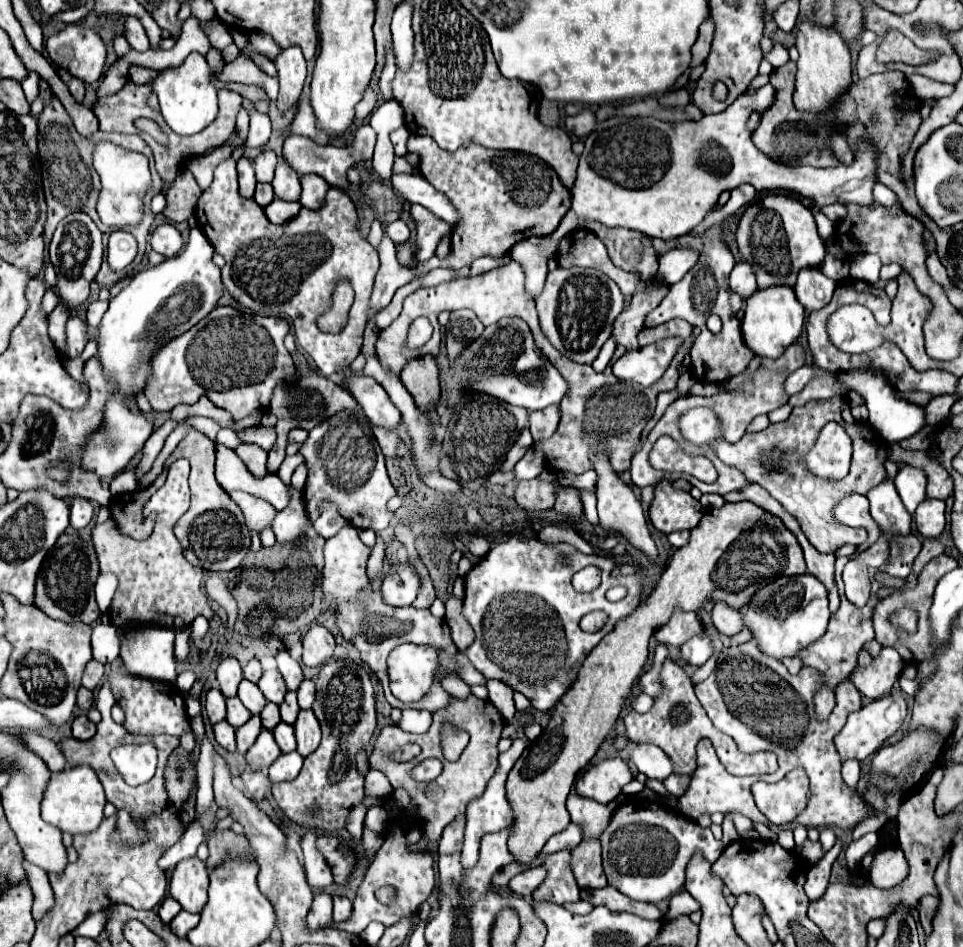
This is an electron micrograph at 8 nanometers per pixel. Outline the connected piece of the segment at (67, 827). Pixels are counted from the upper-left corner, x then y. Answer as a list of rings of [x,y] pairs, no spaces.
[[[81,765],[81,767],[65,767],[63,771],[57,771],[51,775],[47,789],[43,793],[43,801],[41,801],[41,817],[59,827],[61,831],[67,831],[71,835],[77,833],[89,833],[93,829],[99,827],[101,819],[103,819],[103,807],[105,807],[105,795],[103,795],[103,787],[95,775],[93,769],[89,769],[89,765]]]

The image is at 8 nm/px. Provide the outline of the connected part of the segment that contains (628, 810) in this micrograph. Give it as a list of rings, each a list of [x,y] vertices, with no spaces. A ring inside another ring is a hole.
[[[641,799],[623,803],[599,839],[609,885],[633,901],[645,903],[659,903],[681,891],[687,863],[695,853],[701,853],[709,863],[715,863],[725,849],[725,845],[713,837],[711,829],[699,827],[695,821],[681,817],[681,813],[663,803]]]

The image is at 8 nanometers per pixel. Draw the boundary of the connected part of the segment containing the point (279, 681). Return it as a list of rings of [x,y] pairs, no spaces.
[[[273,669],[273,671],[265,671],[257,685],[259,685],[259,689],[263,691],[265,699],[271,701],[271,703],[277,703],[277,705],[283,701],[285,693],[287,693],[285,681],[283,681],[283,677],[281,677],[281,673],[279,673],[277,669]]]

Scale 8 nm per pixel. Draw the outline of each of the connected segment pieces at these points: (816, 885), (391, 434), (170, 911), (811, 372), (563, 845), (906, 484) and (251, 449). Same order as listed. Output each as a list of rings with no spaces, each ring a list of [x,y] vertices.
[[[837,839],[837,843],[825,853],[825,857],[811,867],[809,877],[807,877],[807,883],[805,883],[805,893],[807,893],[809,901],[821,899],[823,893],[827,891],[827,887],[829,887],[829,871],[831,871],[833,861],[841,853],[841,849],[843,849],[843,843]]]
[[[371,425],[371,431],[373,431],[377,443],[381,445],[383,455],[385,455],[385,457],[395,457],[395,447],[397,447],[397,443],[399,443],[399,435],[397,435],[395,431],[387,431],[387,429],[375,427],[375,425]]]
[[[167,895],[159,905],[159,917],[163,923],[169,923],[179,911],[181,911],[181,905],[171,895]]]
[[[803,365],[801,369],[793,371],[793,373],[787,377],[787,381],[785,381],[785,391],[787,391],[789,395],[795,395],[795,393],[803,391],[803,387],[805,387],[811,379],[815,379],[815,367],[813,367],[813,365]]]
[[[569,823],[565,831],[561,833],[555,833],[547,843],[545,843],[545,849],[541,851],[541,857],[543,855],[549,855],[549,853],[555,853],[555,851],[563,851],[563,849],[573,849],[581,843],[583,839],[583,829],[581,825],[577,823]]]
[[[903,465],[897,471],[895,487],[903,505],[907,507],[911,515],[915,513],[917,505],[925,499],[925,485],[927,485],[927,475],[923,469],[913,467],[913,465]]]
[[[241,443],[237,449],[235,449],[237,457],[245,463],[247,471],[253,475],[253,477],[265,477],[269,475],[271,471],[267,469],[267,451],[261,449],[259,445],[245,445]]]

